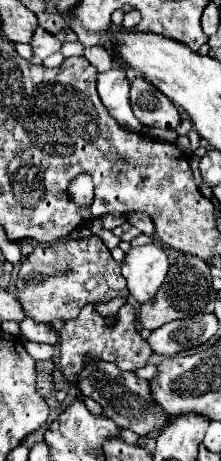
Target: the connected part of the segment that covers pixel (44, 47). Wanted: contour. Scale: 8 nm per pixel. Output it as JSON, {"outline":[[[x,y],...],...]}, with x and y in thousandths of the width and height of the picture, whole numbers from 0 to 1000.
{"outline":[[[167,59],[167,63],[149,67],[149,80],[140,80],[131,98],[140,98],[140,106],[149,106],[149,119],[176,124],[176,128],[222,124],[231,115],[258,115],[267,102],[276,102],[276,93],[267,93],[258,85],[240,85],[240,76],[222,76],[222,72],[213,72],[204,63],[186,63],[186,59]]]}

